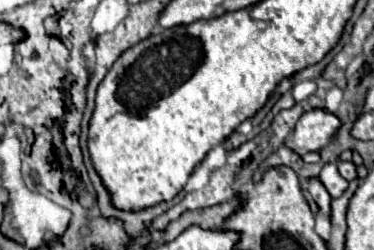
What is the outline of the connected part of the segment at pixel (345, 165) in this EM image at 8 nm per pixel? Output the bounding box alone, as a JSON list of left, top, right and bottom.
[336,161,356,181]

